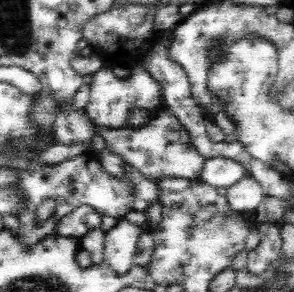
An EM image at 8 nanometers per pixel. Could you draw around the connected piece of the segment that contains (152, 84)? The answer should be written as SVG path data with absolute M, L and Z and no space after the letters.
M137 65L123 79L115 76L115 73L109 68L102 68L92 75L90 99L85 111L90 122L99 127L123 128L127 123L127 119L129 119L129 115L131 115L131 109L135 109L135 107L154 114L156 110L164 109L163 91L159 83Z

